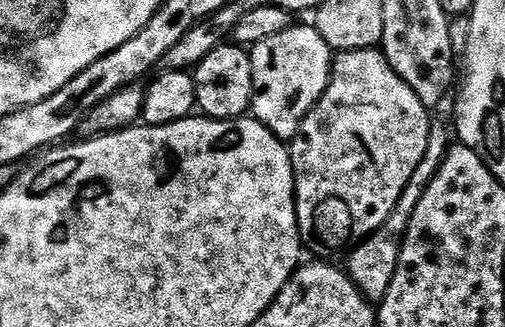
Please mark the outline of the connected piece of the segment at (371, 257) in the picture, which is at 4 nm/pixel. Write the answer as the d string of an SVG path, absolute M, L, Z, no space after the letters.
M431 124L428 151L424 151L424 159L420 159L420 167L416 167L416 171L404 191L404 195L400 195L398 205L394 208L394 214L372 236L366 238L349 254L349 256L351 255L350 265L348 264L350 279L356 282L358 290L372 303L380 303L386 298L386 292L392 283L392 275L396 275L396 267L402 250L402 237L408 231L408 223L412 219L412 211L416 211L416 205L420 203L420 197L424 195L426 185L436 175L444 155L450 149L452 129L449 124L446 125Z

